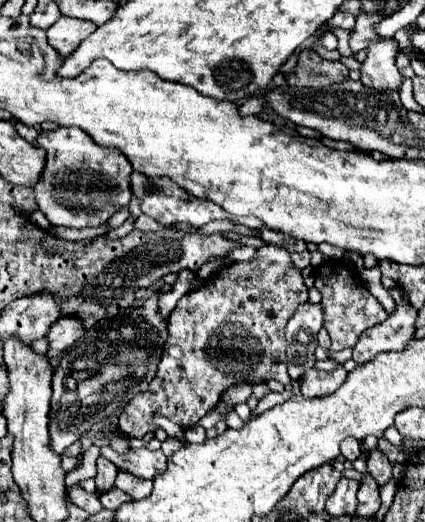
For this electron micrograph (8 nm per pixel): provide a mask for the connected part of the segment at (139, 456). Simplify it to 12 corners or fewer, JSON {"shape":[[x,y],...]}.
{"shape":[[103,447],[119,471],[153,479],[167,467],[163,451],[147,447],[117,453]]}

